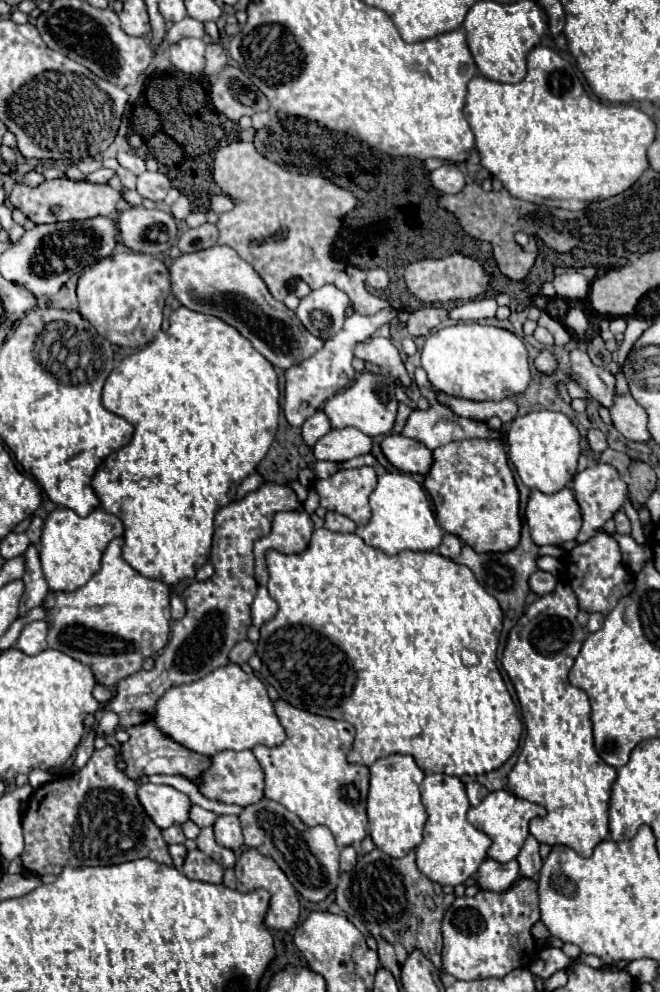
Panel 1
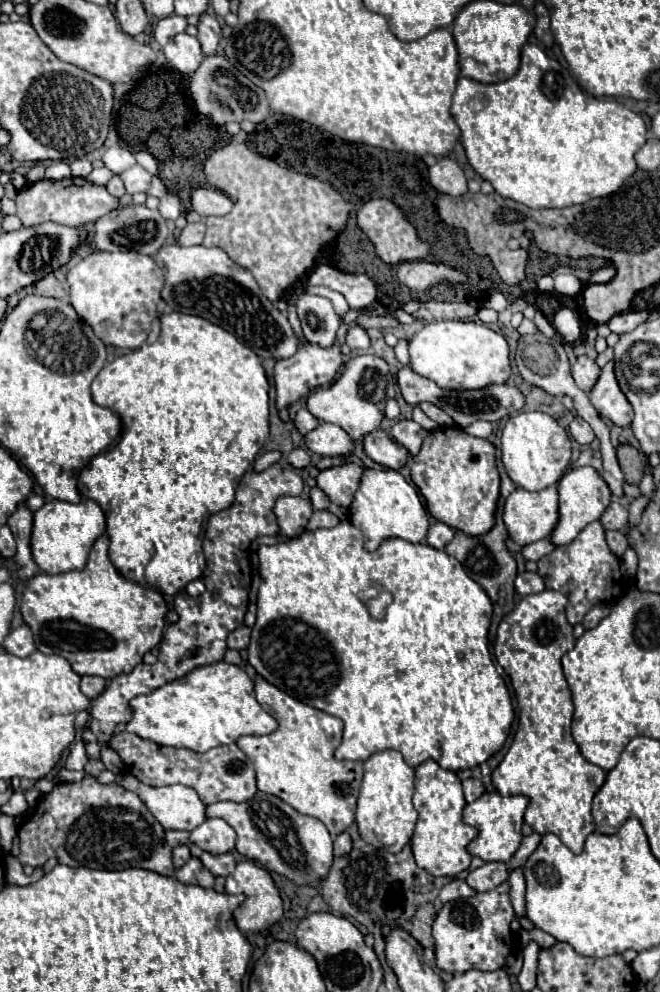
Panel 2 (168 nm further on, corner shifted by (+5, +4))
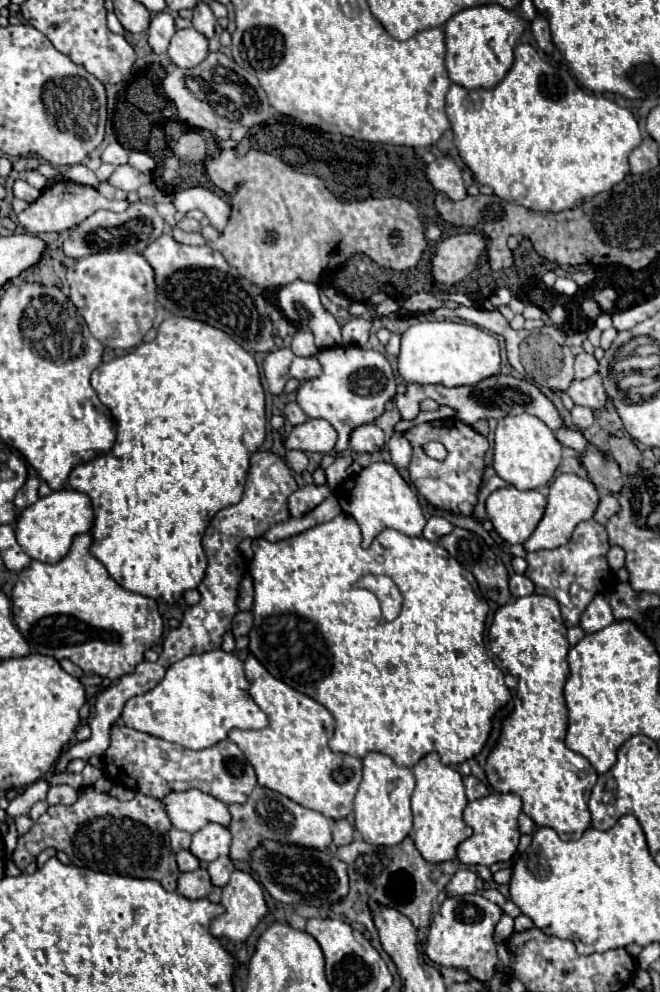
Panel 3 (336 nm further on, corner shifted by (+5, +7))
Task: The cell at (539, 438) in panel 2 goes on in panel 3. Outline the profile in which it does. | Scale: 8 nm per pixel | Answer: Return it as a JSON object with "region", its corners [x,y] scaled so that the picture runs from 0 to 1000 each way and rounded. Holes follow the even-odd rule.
{"region":[[[780,418],[762,420],[750,432],[750,451],[747,451],[747,473],[750,477],[771,489],[802,495],[802,493],[823,493],[838,483],[844,469],[850,467],[853,449],[844,445],[838,434],[808,418]]]}

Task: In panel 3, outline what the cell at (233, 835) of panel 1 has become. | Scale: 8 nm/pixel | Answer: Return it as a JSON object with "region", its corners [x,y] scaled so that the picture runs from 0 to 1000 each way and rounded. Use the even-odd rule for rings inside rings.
{"region":[[[317,830],[317,832],[311,832],[308,836],[302,836],[292,842],[286,858],[302,868],[320,870],[329,864],[344,862],[347,860],[347,852],[350,852],[350,840],[347,840],[347,836],[341,836],[341,834],[329,832],[329,830]]]}

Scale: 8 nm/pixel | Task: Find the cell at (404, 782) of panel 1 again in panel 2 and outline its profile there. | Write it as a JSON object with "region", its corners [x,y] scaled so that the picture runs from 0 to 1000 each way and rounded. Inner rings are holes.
{"region":[[[602,756],[568,758],[553,768],[553,782],[541,806],[541,833],[547,845],[565,855],[602,861],[623,847],[632,829],[632,819],[623,808],[626,786],[629,786],[629,776],[617,772],[617,768]]]}

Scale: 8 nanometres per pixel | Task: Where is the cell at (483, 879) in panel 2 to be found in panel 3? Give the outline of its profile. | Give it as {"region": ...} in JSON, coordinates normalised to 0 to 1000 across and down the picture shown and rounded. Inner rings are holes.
{"region":[[[695,876],[683,888],[674,892],[674,900],[680,904],[695,904],[695,902],[708,902],[708,900],[720,900],[720,898],[729,898],[732,896],[732,886],[717,880],[714,876]]]}

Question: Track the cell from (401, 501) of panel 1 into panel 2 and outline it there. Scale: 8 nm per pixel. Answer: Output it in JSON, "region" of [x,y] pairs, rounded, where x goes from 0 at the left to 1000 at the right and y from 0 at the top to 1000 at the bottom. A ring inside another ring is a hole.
{"region":[[[589,472],[550,476],[538,506],[529,512],[529,524],[550,536],[553,552],[559,556],[574,552],[586,542],[611,542],[617,546],[635,548],[644,544],[650,534],[650,518],[641,512],[632,494],[602,474]]]}

